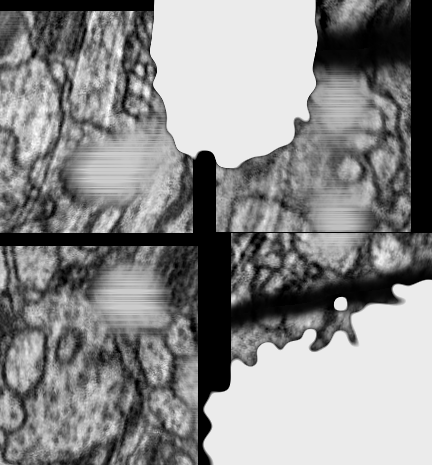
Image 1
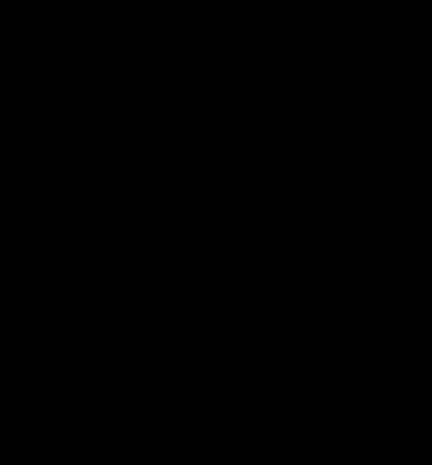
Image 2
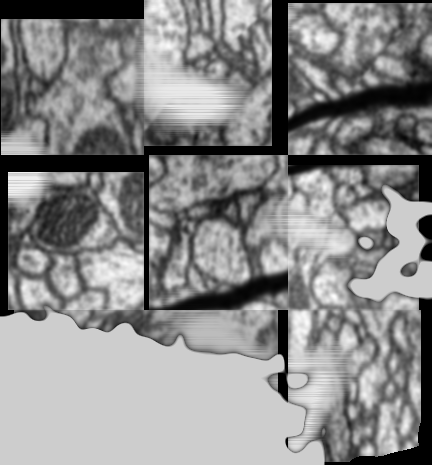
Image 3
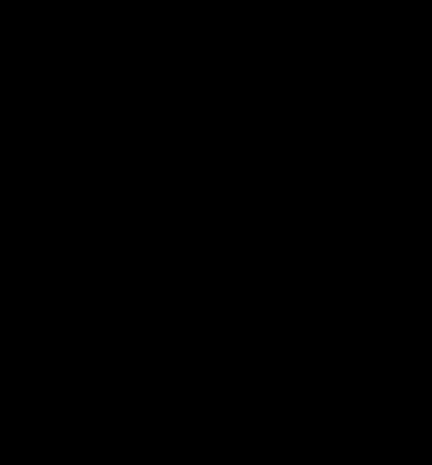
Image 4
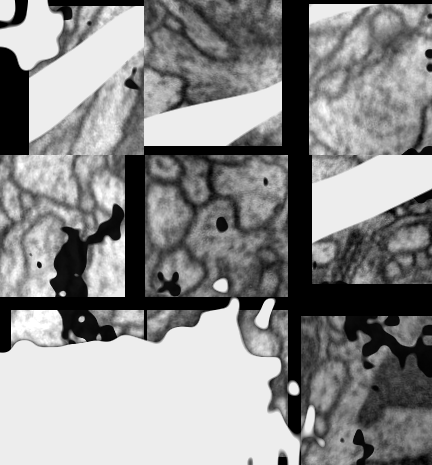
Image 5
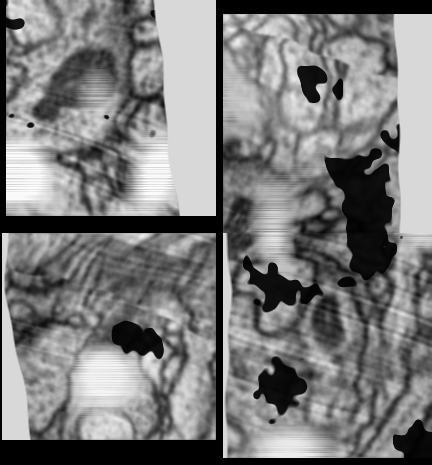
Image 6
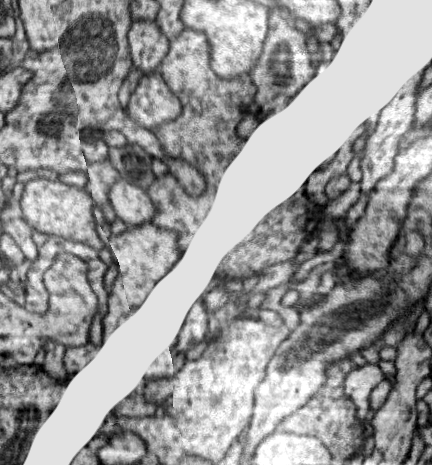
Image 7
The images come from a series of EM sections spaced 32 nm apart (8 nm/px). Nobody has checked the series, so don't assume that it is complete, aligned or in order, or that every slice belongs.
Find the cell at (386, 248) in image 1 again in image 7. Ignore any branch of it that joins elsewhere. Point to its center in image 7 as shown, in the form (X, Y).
(133, 205)

